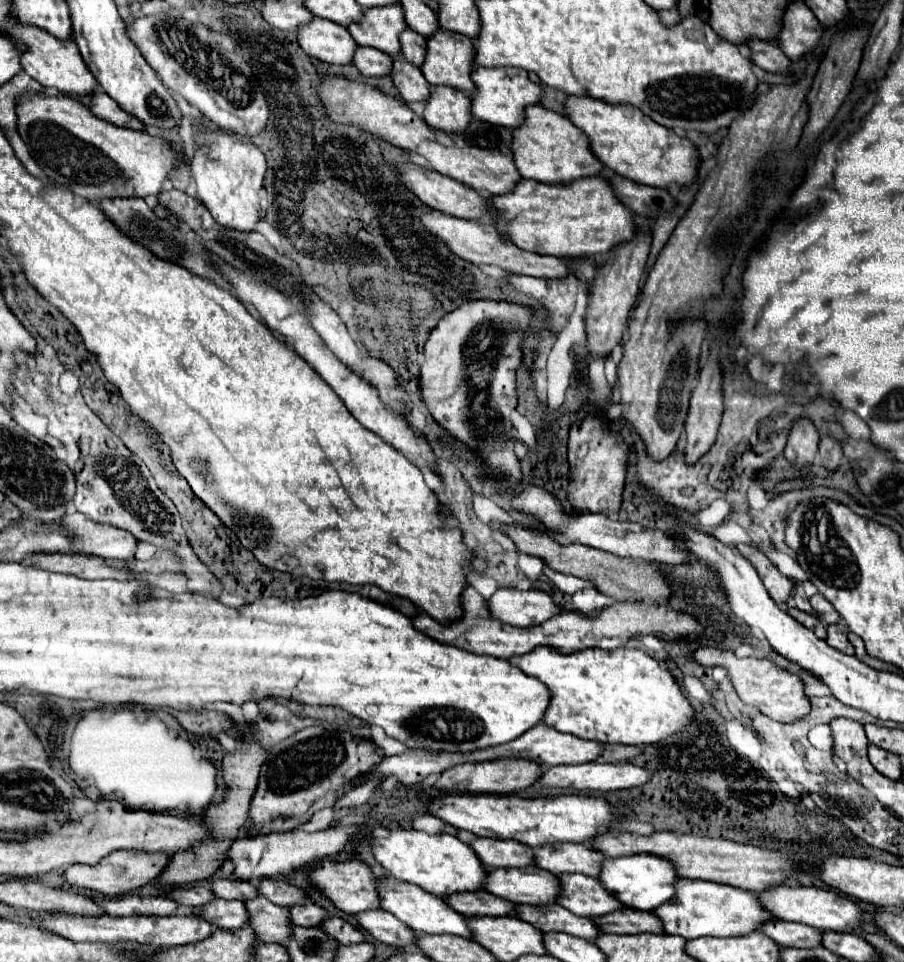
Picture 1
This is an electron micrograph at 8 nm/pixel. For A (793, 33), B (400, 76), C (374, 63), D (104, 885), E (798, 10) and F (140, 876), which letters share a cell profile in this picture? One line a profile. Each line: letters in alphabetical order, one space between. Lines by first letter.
A E
B
C
D F

